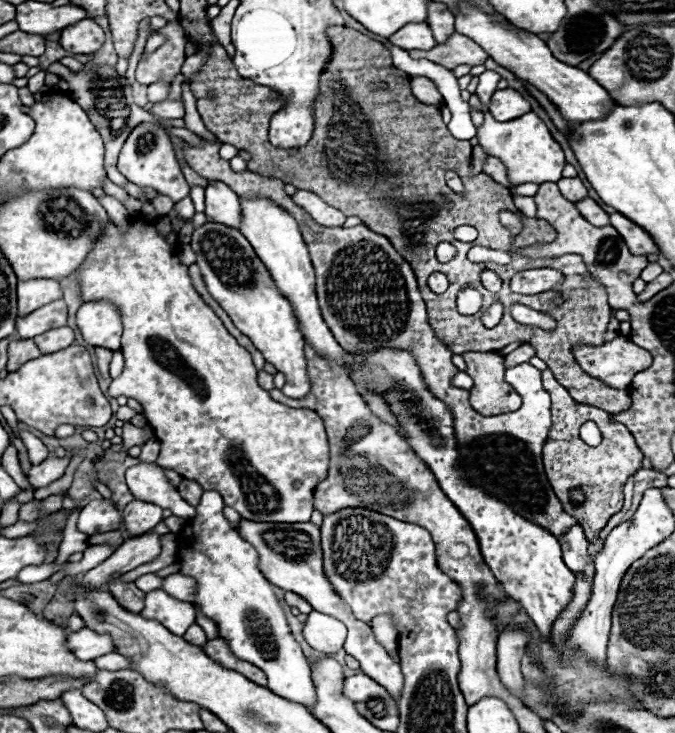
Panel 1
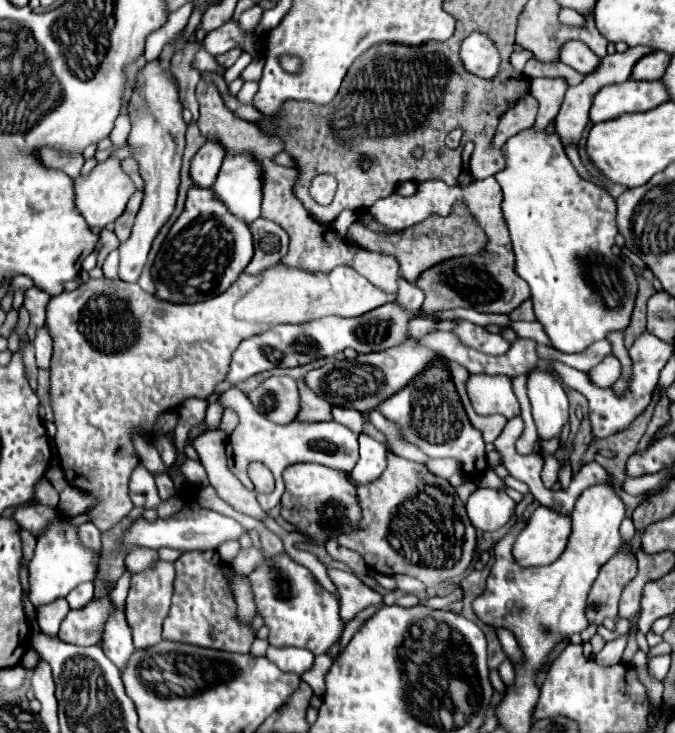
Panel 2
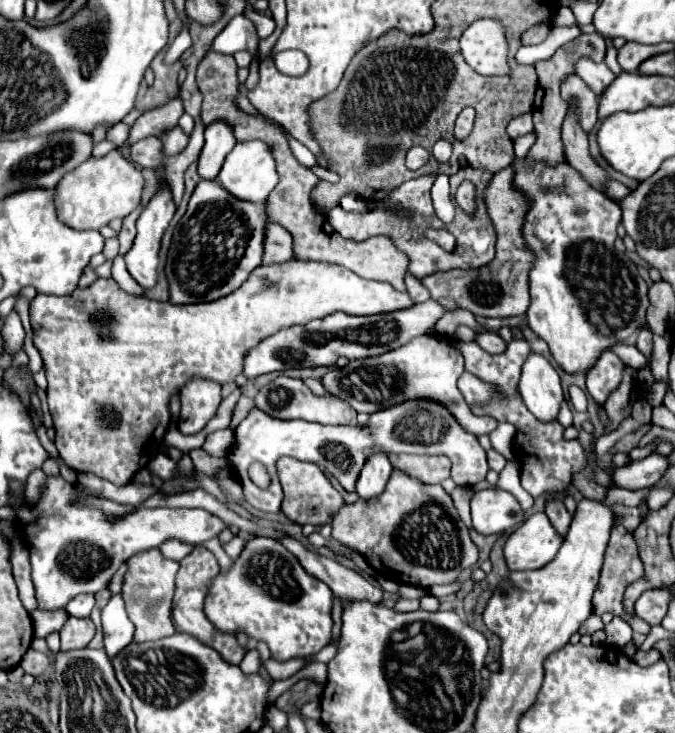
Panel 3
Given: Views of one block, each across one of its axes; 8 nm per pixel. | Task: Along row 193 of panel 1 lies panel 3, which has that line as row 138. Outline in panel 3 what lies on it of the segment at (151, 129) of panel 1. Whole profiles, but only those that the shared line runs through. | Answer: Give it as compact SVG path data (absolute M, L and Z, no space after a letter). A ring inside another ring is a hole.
M176 126L168 132L162 132L160 142L162 142L162 154L164 156L176 156L186 148L188 134L184 134L184 130L180 126Z

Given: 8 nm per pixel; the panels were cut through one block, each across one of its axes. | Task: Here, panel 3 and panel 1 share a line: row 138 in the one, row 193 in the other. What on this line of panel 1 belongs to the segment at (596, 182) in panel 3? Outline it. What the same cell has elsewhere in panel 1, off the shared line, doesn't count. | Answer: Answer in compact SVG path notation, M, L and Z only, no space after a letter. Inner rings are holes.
M562 178L558 182L558 188L570 202L580 202L582 198L588 196L588 190L584 188L580 178Z

